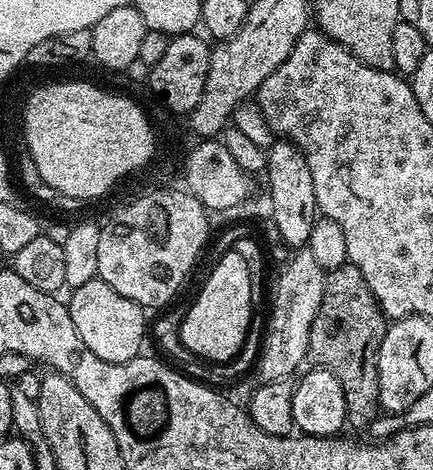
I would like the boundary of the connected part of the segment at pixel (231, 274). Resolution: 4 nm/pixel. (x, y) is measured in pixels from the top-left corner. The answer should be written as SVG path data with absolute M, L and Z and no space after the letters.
M231 250L215 261L212 273L204 280L200 293L193 304L187 305L187 312L180 324L181 343L189 349L194 357L204 362L223 362L233 360L240 353L248 327L252 321L252 295L250 294L250 270L246 270L246 262L240 255Z

